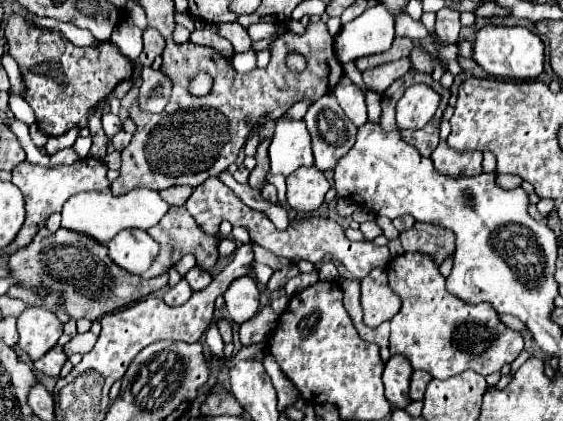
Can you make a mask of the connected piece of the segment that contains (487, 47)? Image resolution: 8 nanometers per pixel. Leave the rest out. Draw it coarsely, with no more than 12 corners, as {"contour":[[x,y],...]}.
{"contour":[[486,25],[474,61],[494,77],[530,81],[544,43],[526,27]]}

